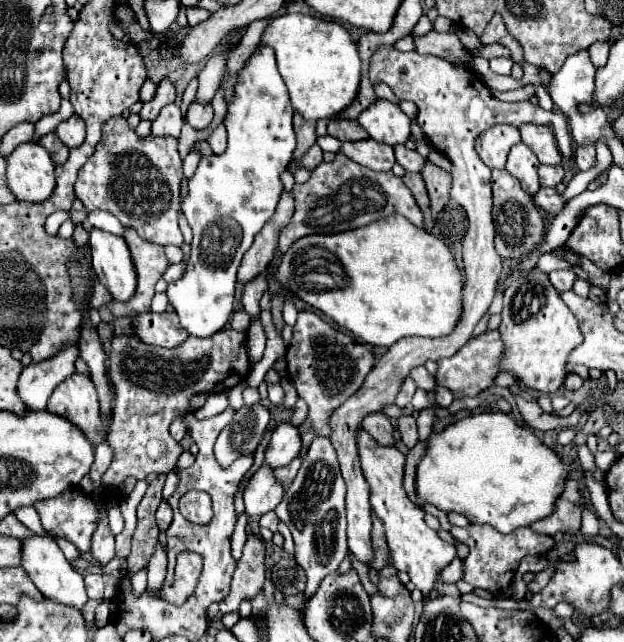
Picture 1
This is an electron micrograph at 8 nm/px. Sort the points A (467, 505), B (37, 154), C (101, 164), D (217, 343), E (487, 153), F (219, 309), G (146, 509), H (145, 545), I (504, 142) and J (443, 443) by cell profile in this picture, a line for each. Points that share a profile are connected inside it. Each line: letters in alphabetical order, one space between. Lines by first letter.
A J
B
C
D
E I
F
G H

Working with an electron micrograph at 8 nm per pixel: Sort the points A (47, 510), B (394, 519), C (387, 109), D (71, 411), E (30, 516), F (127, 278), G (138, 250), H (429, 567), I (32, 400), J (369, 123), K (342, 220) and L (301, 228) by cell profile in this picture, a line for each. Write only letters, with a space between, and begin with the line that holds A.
A
B H
C J
D
E
F
G
I
K L

